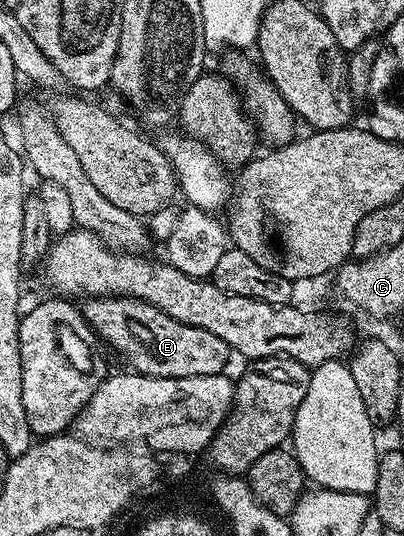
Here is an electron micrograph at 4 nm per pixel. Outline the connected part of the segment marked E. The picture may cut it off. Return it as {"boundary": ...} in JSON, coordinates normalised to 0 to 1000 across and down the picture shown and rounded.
{"boundary":[[[220,554],[208,560],[205,586],[233,627],[272,640],[342,700],[374,703],[502,703],[559,690],[572,651],[552,629],[512,621],[483,606],[453,606],[384,569],[317,554]]]}

